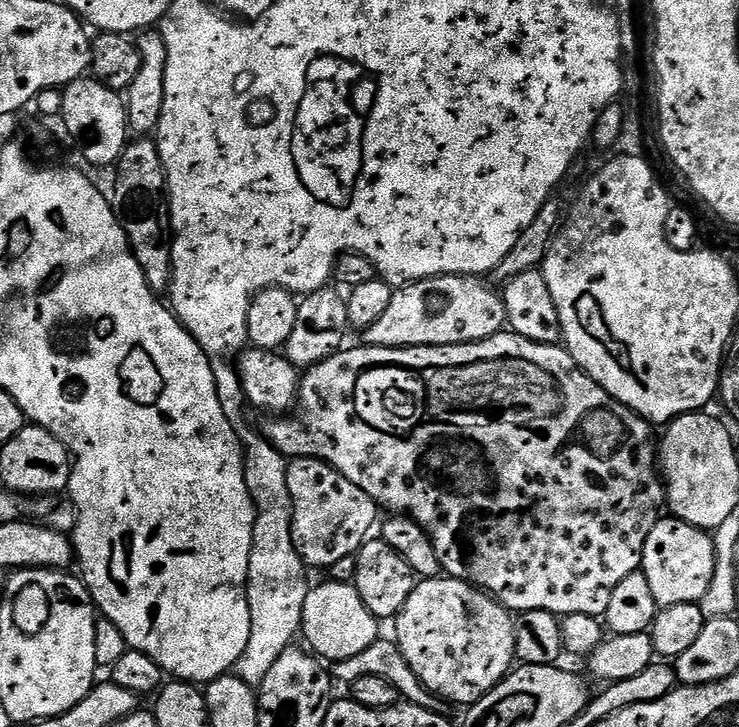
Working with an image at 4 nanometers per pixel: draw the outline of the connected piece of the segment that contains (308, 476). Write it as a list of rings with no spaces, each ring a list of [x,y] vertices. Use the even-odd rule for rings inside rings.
[[[313,456],[289,459],[286,486],[290,486],[292,499],[292,541],[309,569],[330,570],[334,562],[338,562],[341,558],[355,556],[364,545],[364,541],[369,539],[371,532],[368,531],[376,524],[377,504],[370,498],[370,494],[366,494],[366,490],[358,490],[358,486],[354,486],[350,478],[346,478],[323,460],[316,460]]]

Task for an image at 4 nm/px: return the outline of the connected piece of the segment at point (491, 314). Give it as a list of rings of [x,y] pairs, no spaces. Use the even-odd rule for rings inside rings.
[[[431,276],[425,280],[415,280],[412,284],[406,284],[397,287],[390,298],[390,307],[382,314],[382,318],[378,318],[378,322],[374,322],[374,326],[363,329],[363,343],[373,348],[441,348],[442,346],[450,346],[451,344],[470,344],[473,340],[488,340],[491,336],[495,336],[497,332],[505,327],[506,317],[504,314],[504,302],[499,291],[491,292],[484,285],[485,281],[478,276]]]

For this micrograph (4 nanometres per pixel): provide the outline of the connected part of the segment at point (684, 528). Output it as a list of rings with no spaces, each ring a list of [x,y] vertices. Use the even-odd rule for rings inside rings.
[[[661,518],[654,530],[650,530],[650,538],[646,538],[642,571],[660,608],[699,604],[702,594],[710,587],[710,578],[714,578],[715,561],[716,541],[705,529],[675,518]]]

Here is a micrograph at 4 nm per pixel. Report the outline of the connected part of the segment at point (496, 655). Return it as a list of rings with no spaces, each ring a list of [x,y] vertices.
[[[424,578],[417,583],[414,591],[410,594],[410,598],[406,598],[406,606],[402,606],[399,616],[394,621],[396,633],[394,639],[398,647],[402,650],[402,654],[406,658],[406,662],[410,662],[410,670],[414,670],[414,674],[418,674],[418,678],[441,700],[452,704],[464,704],[463,706],[471,706],[480,701],[494,685],[500,683],[514,667],[516,660],[516,651],[514,650],[514,616],[504,605],[497,602],[489,593],[471,585],[466,580],[458,580],[455,578]]]

